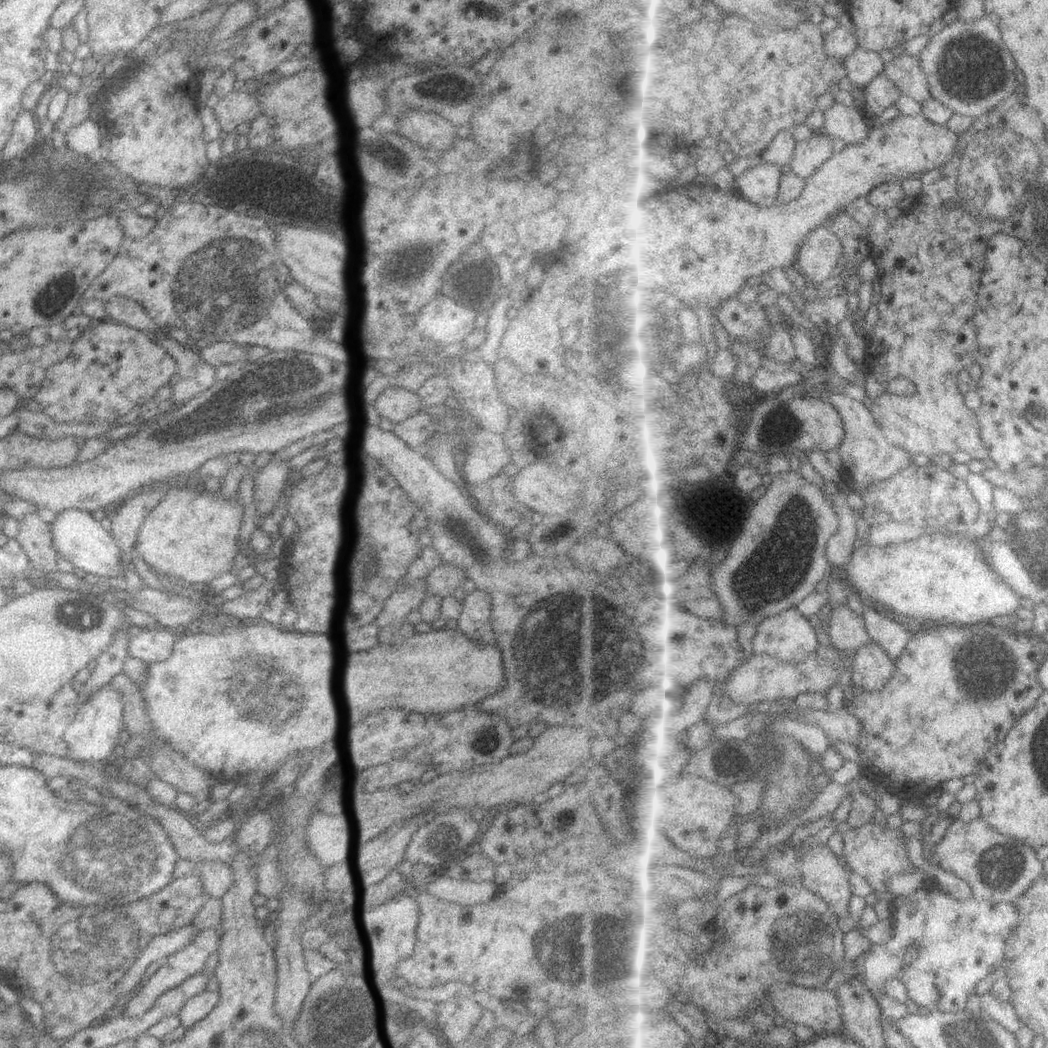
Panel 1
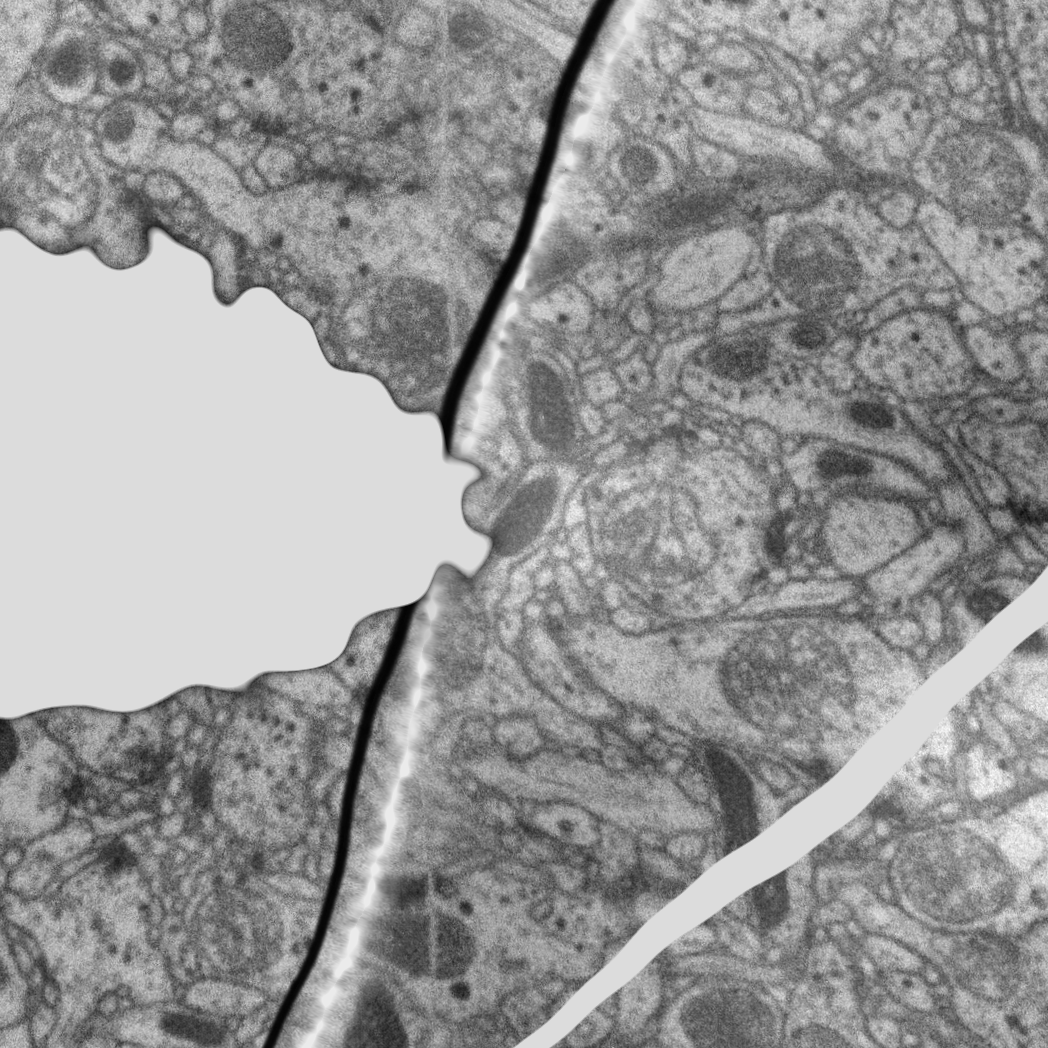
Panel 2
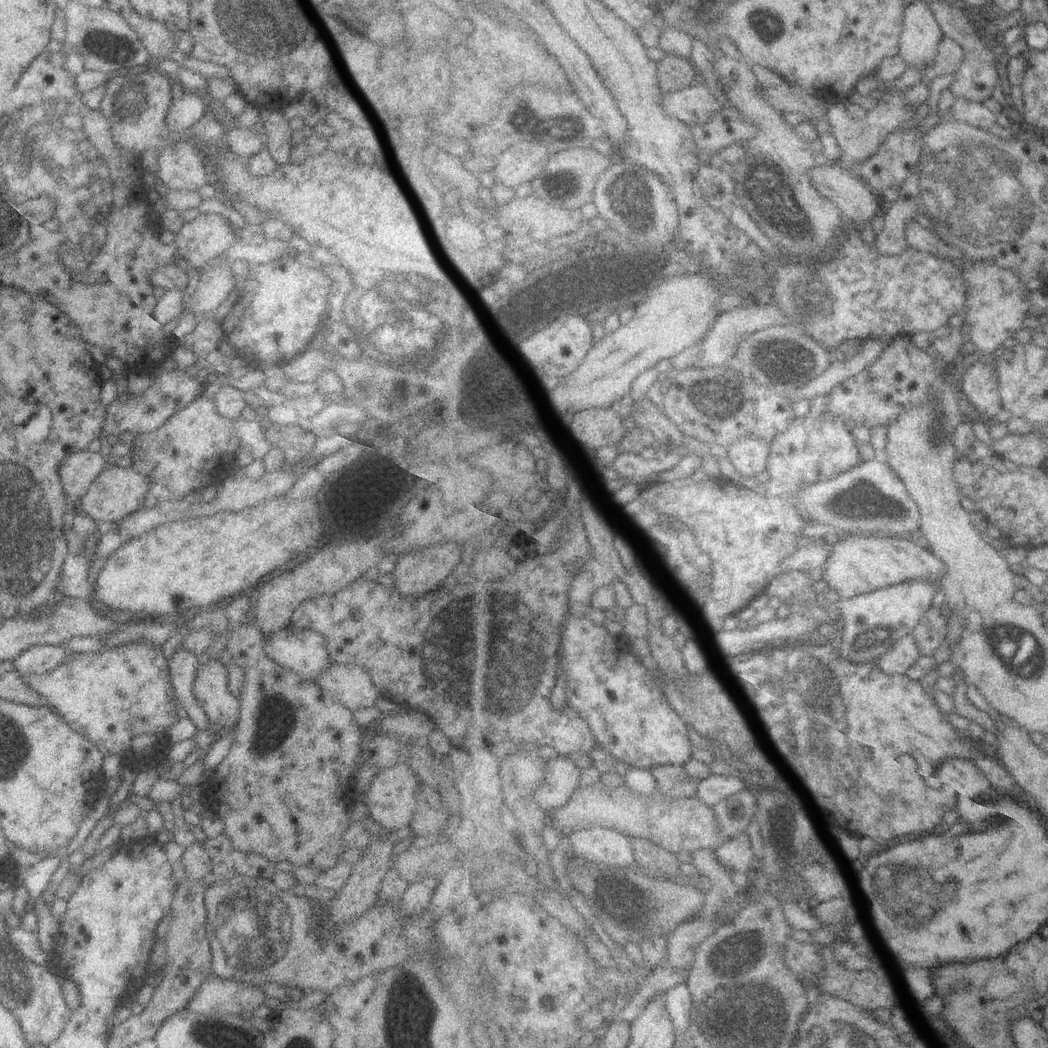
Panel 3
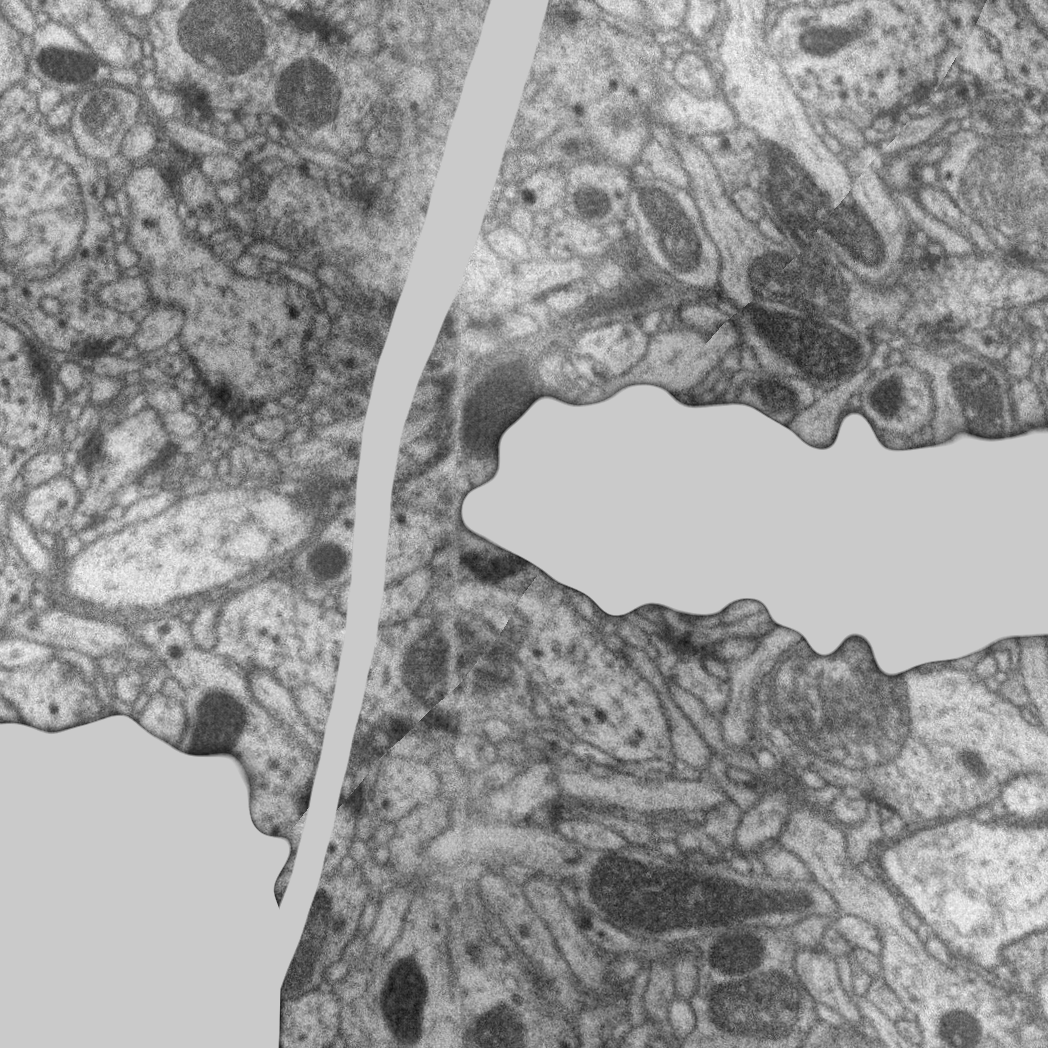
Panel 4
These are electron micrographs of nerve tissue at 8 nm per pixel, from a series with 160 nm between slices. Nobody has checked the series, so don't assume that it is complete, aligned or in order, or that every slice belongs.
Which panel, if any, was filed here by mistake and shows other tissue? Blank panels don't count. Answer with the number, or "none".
none

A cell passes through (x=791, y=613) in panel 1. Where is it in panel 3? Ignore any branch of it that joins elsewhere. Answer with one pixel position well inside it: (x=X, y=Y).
(x=304, y=651)

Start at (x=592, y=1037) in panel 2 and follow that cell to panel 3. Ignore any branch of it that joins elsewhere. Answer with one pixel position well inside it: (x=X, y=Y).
(x=616, y=1038)

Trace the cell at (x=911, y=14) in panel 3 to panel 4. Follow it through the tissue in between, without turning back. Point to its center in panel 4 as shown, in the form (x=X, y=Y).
(x=974, y=55)

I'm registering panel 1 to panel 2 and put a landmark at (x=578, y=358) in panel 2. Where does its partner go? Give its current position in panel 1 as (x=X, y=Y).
(x=417, y=377)

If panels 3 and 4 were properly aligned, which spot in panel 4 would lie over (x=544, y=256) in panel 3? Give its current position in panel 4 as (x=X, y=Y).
(x=589, y=270)

